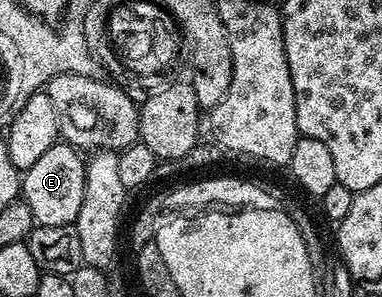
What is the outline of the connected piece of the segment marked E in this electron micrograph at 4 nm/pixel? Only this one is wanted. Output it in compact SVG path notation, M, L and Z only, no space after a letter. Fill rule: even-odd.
M56 143L33 163L21 177L21 200L29 207L35 225L61 227L74 225L81 211L81 199L85 199L85 157L71 144Z

